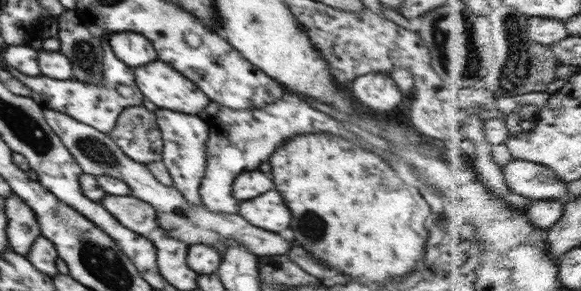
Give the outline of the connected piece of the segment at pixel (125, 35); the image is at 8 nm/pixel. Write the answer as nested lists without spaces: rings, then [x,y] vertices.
[[[119,32],[117,36],[111,36],[108,42],[115,56],[129,66],[143,66],[157,58],[151,42],[134,32]]]

